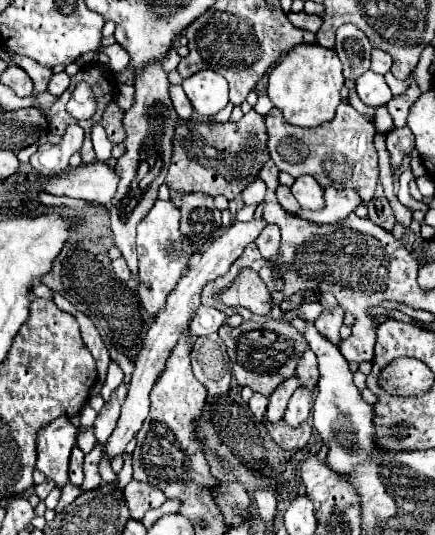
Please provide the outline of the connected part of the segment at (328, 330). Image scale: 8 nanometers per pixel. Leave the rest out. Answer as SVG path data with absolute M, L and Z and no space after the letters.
M337 304L335 308L323 310L323 314L317 318L317 330L321 330L321 334L325 334L325 338L329 338L331 342L341 344L341 336L339 336L339 328L343 324L343 308Z

